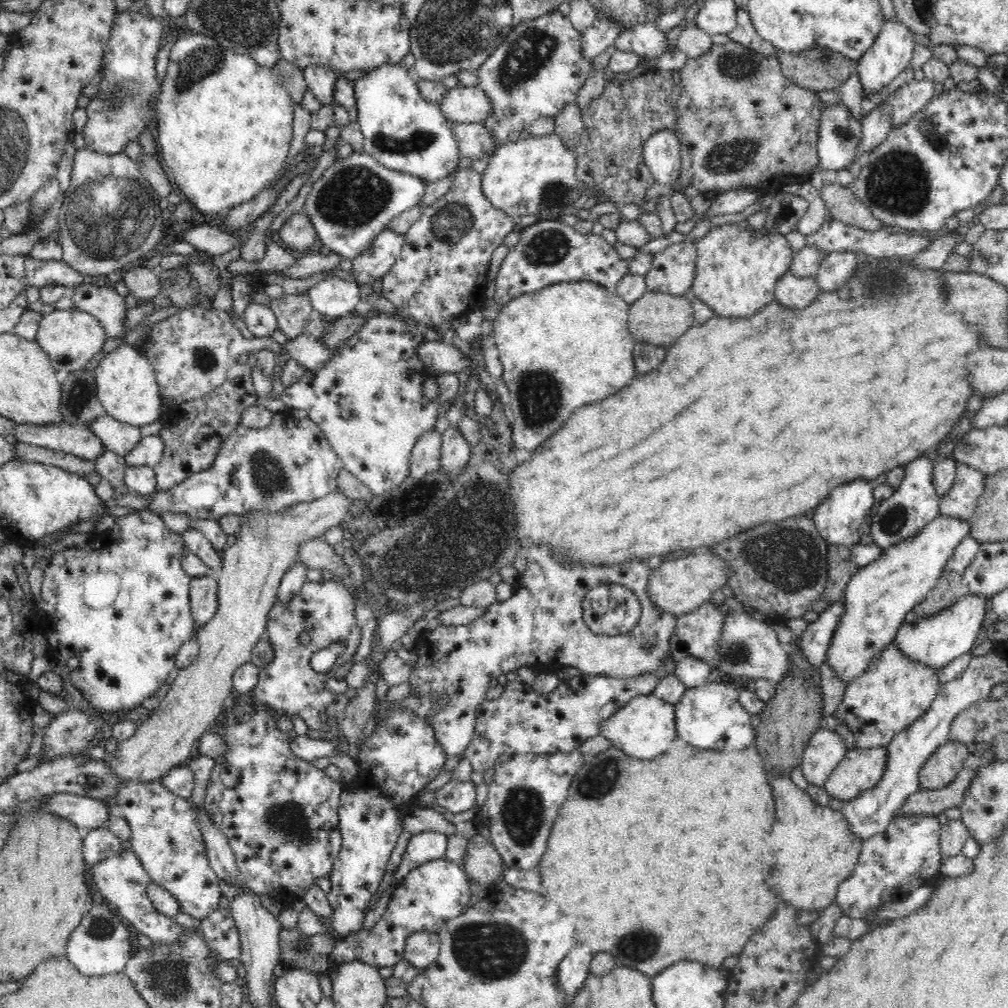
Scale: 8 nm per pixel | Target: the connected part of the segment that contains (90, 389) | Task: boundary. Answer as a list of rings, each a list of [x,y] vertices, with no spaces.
[[[94,370],[68,373],[61,384],[60,414],[64,423],[77,426],[107,414],[96,394]]]

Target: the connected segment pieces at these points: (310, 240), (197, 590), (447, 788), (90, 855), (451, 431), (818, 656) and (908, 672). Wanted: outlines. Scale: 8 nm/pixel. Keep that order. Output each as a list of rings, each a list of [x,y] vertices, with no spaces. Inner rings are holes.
[[[302,208],[299,212],[292,214],[281,226],[275,237],[288,250],[308,250],[316,240],[317,232]]]
[[[207,575],[191,577],[190,581],[190,606],[192,617],[197,628],[204,626],[216,614],[218,606],[217,580]]]
[[[451,780],[436,790],[435,797],[435,804],[447,808],[452,814],[466,812],[476,802],[476,784],[471,780],[466,782]]]
[[[107,826],[84,833],[83,857],[89,866],[122,852],[121,840]]]
[[[449,424],[441,434],[442,450],[440,467],[443,468],[446,476],[458,476],[468,464],[471,455],[471,447],[462,433],[458,431],[456,424]]]
[[[842,601],[830,605],[818,620],[809,624],[808,628],[797,638],[797,646],[812,666],[819,667],[825,662],[831,636],[838,626],[842,614],[844,614]]]
[[[892,642],[870,662],[862,676],[848,682],[835,717],[850,727],[858,749],[887,747],[894,736],[904,732],[920,716],[926,714],[940,685],[936,670],[910,660]]]

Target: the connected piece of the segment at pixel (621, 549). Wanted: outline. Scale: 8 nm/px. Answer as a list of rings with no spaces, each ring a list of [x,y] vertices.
[[[908,257],[890,258],[877,262],[874,258],[869,258],[866,264],[858,263],[856,270],[854,270],[853,278],[845,283],[842,289],[832,290],[832,292],[819,292],[818,296],[814,298],[814,302],[802,310],[795,308],[786,308],[777,300],[766,304],[760,312],[756,312],[750,318],[726,317],[714,315],[708,322],[702,324],[694,324],[688,329],[686,334],[683,334],[676,340],[674,344],[667,346],[666,360],[652,372],[646,374],[638,374],[626,388],[622,388],[620,392],[616,392],[614,396],[608,396],[596,404],[578,408],[570,420],[558,428],[558,432],[554,432],[554,436],[544,439],[544,442],[539,447],[536,447],[530,460],[526,460],[514,468],[514,472],[510,472],[510,496],[514,498],[514,512],[516,512],[516,536],[518,540],[526,540],[530,544],[550,544],[550,551],[554,553],[554,557],[561,562],[567,564],[584,564],[590,566],[612,566],[623,564],[633,559],[640,559],[644,563],[648,563],[649,559],[654,556],[664,556],[670,552],[678,550],[695,552],[696,550],[710,548],[721,544],[723,540],[734,538],[736,534],[749,530],[750,527],[758,527],[758,524],[776,523],[782,520],[790,519],[792,517],[803,515],[806,511],[813,511],[822,503],[833,491],[840,485],[844,485],[852,480],[864,479],[874,480],[880,474],[886,474],[889,470],[897,466],[906,466],[909,462],[917,459],[924,454],[932,454],[936,445],[951,432],[952,427],[959,418],[962,418],[966,412],[966,405],[968,399],[976,392],[973,392],[969,376],[962,370],[962,366],[966,364],[966,356],[970,356],[972,352],[976,352],[978,348],[986,346],[984,342],[980,342],[982,338],[978,338],[978,327],[968,324],[967,320],[962,322],[963,318],[953,310],[953,307],[946,300],[946,293],[944,283],[942,283],[941,272],[946,267],[941,267],[936,270],[918,270],[913,268],[911,259]]]

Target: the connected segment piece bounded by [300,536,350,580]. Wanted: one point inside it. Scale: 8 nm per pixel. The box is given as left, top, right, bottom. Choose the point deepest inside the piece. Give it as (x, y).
(317, 554)

